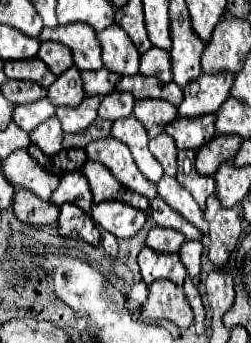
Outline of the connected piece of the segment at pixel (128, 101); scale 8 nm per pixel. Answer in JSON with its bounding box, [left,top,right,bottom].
[98,90,134,122]

